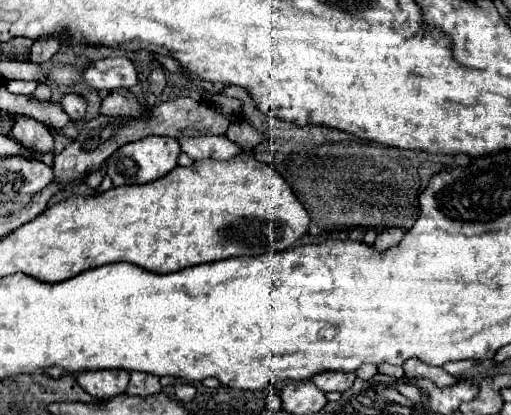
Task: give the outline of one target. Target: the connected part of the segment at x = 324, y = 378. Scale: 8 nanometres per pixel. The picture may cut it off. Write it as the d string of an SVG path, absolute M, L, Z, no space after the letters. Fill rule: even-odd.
M322 372L312 378L312 382L322 392L344 392L352 386L354 380L356 380L354 372Z

